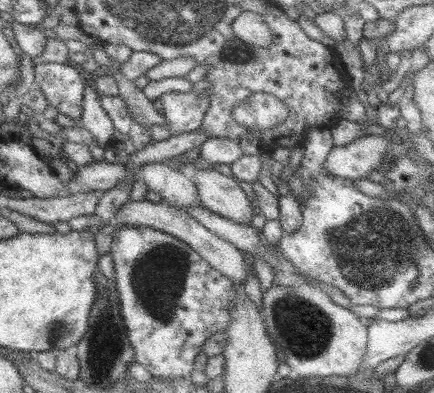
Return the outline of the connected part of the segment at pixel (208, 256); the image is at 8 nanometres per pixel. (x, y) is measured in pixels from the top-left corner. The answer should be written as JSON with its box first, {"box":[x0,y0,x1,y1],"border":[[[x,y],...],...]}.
{"box":[111,200,251,286],"border":[[[145,200],[127,201],[117,211],[115,219],[111,219],[116,227],[147,227],[151,230],[159,230],[163,234],[174,236],[177,240],[183,241],[193,252],[196,252],[212,269],[226,276],[229,281],[241,286],[246,276],[250,274],[251,266],[246,264],[240,250],[235,245],[217,237],[207,231],[207,228],[199,226],[190,216],[175,207],[160,203],[151,203]]]}

